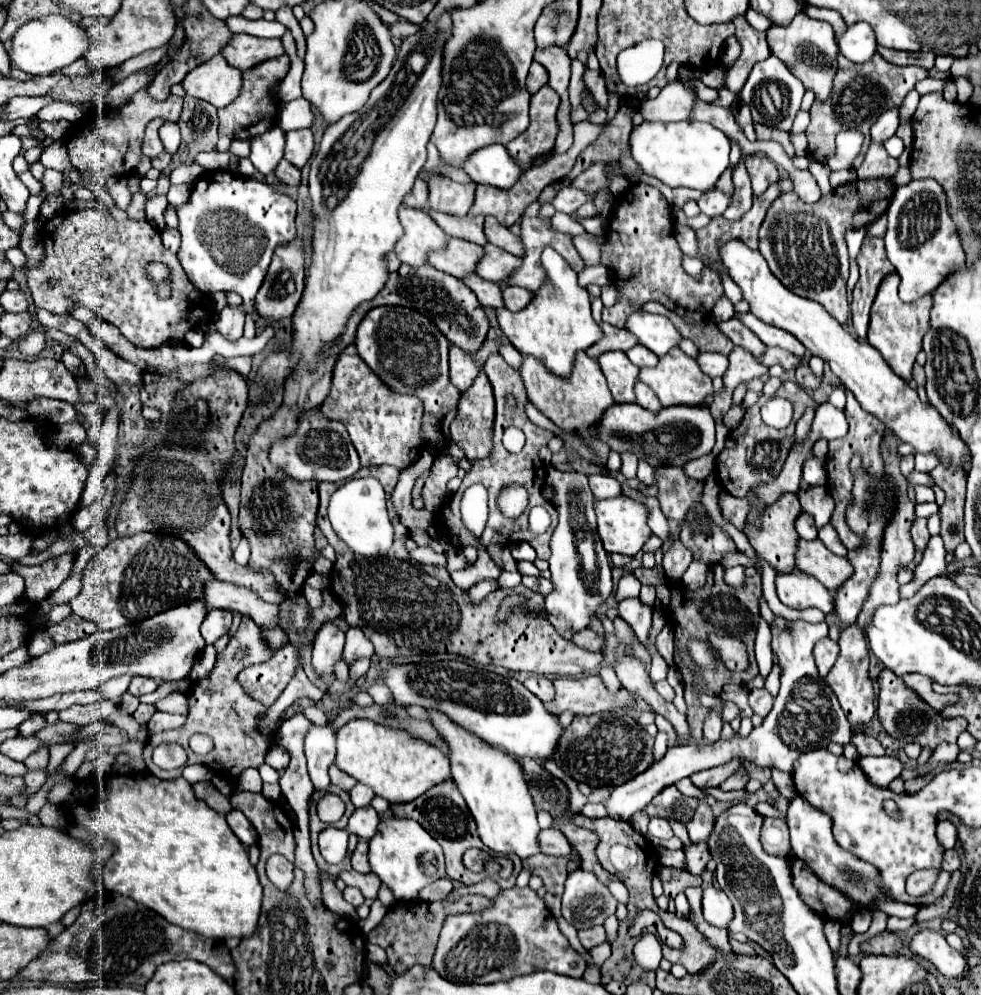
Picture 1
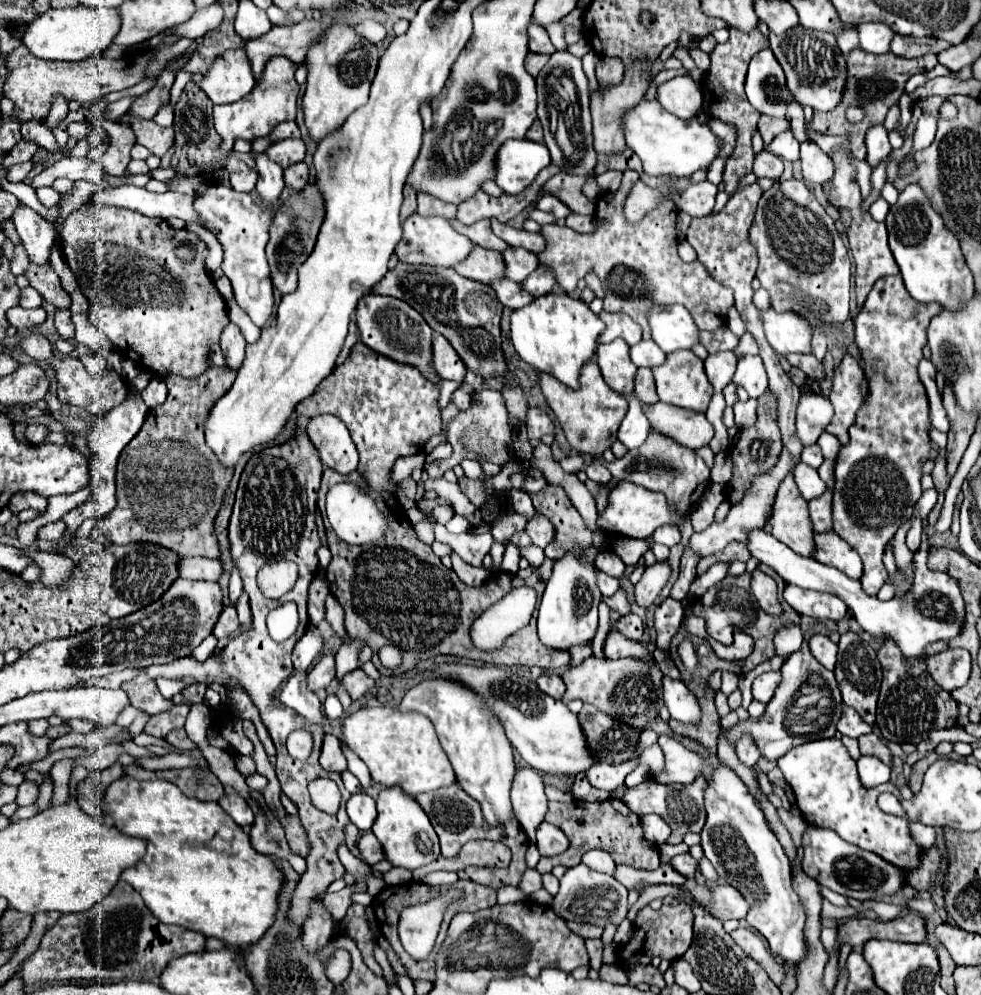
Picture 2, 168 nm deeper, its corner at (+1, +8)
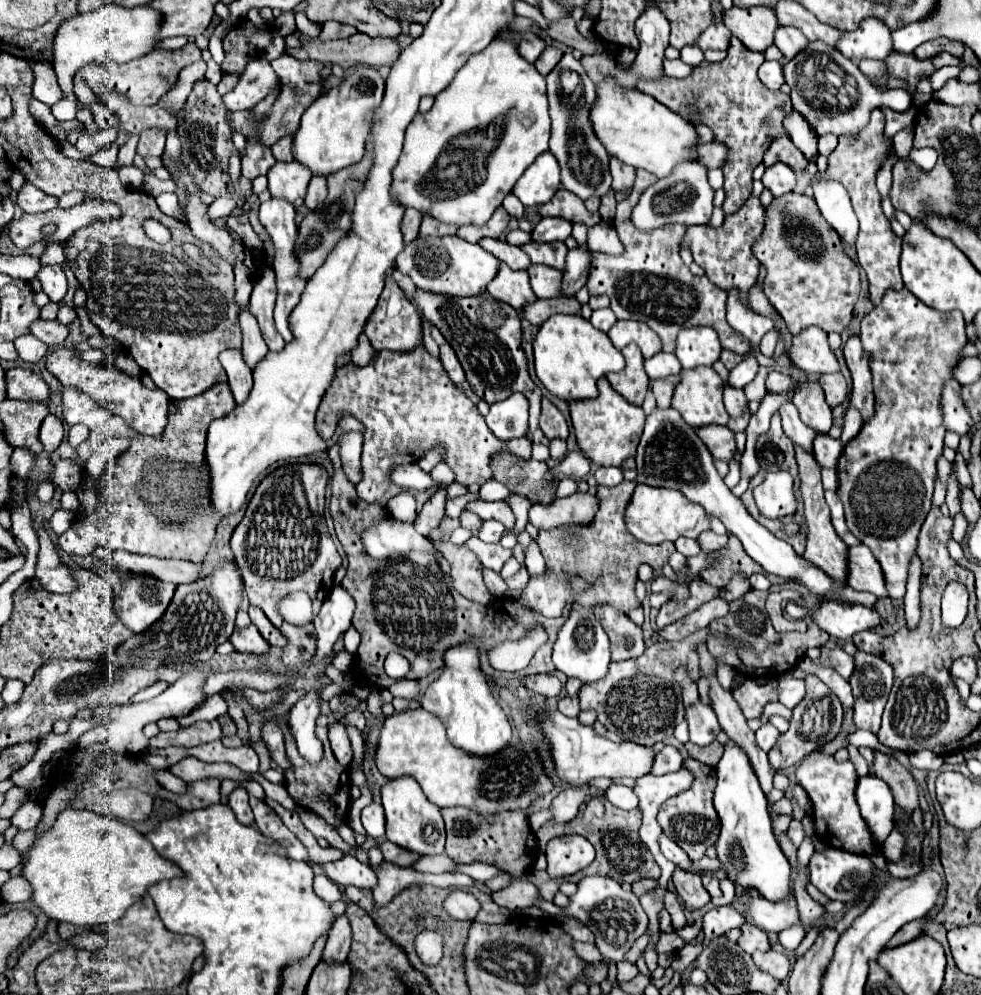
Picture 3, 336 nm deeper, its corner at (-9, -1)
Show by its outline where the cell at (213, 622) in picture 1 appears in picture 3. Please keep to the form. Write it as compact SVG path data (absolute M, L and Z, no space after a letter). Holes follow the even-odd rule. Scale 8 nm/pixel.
M249 624L247 628L235 628L233 636L229 636L229 642L237 652L253 652L253 654L263 654L269 650L269 644L263 640L259 630Z

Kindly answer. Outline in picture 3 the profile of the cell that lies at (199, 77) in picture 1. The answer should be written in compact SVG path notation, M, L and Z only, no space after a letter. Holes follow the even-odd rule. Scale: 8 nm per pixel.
M263 58L251 60L245 66L245 72L239 74L237 86L223 96L223 104L227 110L251 110L257 102L261 102L275 86L279 78L273 72L271 64Z

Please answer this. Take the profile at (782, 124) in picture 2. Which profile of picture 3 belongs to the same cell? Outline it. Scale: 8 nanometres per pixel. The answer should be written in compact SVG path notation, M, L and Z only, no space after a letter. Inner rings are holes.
M777 136L777 140L773 140L773 144L769 146L769 150L765 152L765 158L763 158L765 166L771 166L777 160L785 162L793 170L803 170L805 164L807 164L803 152L791 142L789 136Z

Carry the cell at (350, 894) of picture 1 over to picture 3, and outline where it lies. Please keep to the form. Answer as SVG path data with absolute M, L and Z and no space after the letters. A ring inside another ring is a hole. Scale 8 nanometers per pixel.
M341 914L333 922L333 928L329 932L327 946L323 950L323 958L325 960L333 960L333 962L345 962L347 960L347 954L349 954L349 946L351 946L349 918L345 914Z

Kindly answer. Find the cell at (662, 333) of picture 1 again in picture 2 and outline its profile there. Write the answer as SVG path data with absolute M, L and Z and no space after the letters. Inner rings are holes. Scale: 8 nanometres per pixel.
M683 305L653 307L649 315L653 341L665 351L673 353L679 349L691 349L699 343L699 327L691 313Z

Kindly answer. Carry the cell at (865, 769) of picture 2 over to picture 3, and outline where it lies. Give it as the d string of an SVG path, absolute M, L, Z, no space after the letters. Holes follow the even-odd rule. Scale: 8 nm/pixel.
M869 774L869 776L859 778L855 796L861 808L861 816L869 824L873 838L877 842L885 842L889 832L893 830L895 802L893 802L891 788L877 776Z

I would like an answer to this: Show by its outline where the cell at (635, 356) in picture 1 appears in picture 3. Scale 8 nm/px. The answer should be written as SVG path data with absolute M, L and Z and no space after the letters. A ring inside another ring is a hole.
M657 352L653 358L645 360L645 372L651 380L655 378L667 378L671 374L679 374L681 372L681 364L677 360L675 354L667 354L667 352Z

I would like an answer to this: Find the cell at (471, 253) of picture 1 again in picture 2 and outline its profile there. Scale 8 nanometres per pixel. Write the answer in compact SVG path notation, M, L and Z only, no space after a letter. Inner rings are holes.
M475 245L475 251L471 251L471 255L463 263L459 263L459 267L455 267L455 271L467 279L487 283L487 285L505 277L501 253L483 249L479 245Z

